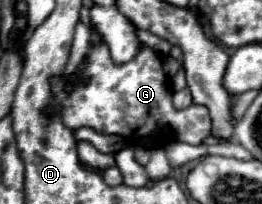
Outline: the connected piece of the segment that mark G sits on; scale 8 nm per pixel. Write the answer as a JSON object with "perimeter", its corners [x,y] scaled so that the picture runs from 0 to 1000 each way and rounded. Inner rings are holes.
{"perimeter":[[[344,206],[336,265],[298,314],[298,333],[267,373],[198,373],[191,382],[198,431],[198,490],[191,510],[237,520],[237,598],[267,637],[298,637],[313,618],[336,618],[382,657],[443,657],[466,676],[511,676],[511,667],[664,667],[656,686],[710,696],[733,716],[763,716],[794,667],[809,667],[809,588],[786,520],[733,510],[702,539],[664,529],[656,510],[656,431],[641,402],[641,363],[626,353],[618,284],[603,255],[588,255],[573,225],[534,225],[527,265],[473,314],[435,314],[420,284],[420,255],[397,206]],[[252,422],[275,422],[267,451],[252,451]]]}

